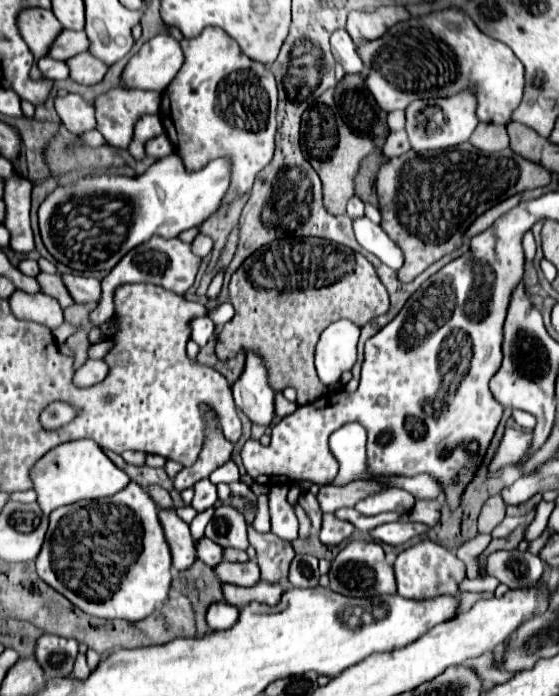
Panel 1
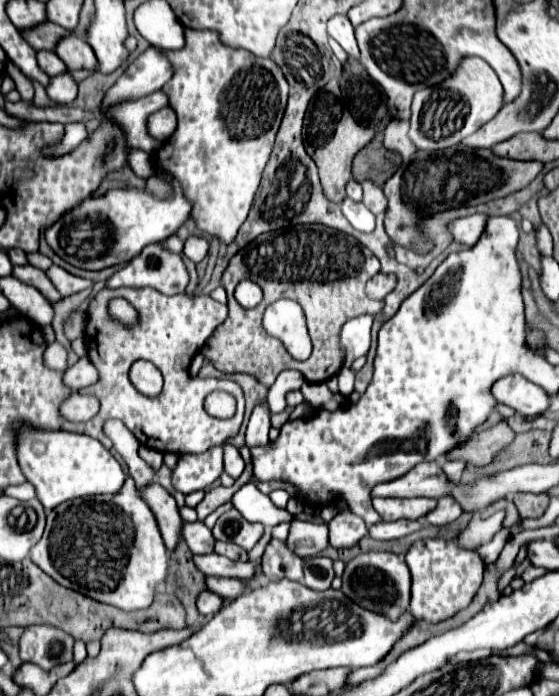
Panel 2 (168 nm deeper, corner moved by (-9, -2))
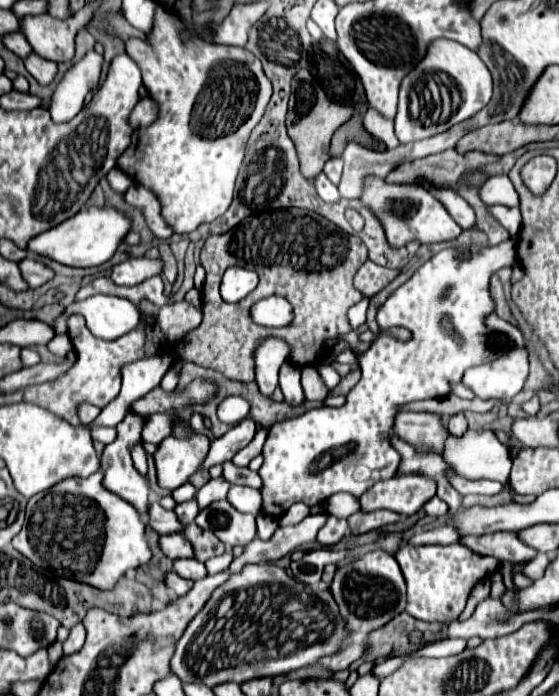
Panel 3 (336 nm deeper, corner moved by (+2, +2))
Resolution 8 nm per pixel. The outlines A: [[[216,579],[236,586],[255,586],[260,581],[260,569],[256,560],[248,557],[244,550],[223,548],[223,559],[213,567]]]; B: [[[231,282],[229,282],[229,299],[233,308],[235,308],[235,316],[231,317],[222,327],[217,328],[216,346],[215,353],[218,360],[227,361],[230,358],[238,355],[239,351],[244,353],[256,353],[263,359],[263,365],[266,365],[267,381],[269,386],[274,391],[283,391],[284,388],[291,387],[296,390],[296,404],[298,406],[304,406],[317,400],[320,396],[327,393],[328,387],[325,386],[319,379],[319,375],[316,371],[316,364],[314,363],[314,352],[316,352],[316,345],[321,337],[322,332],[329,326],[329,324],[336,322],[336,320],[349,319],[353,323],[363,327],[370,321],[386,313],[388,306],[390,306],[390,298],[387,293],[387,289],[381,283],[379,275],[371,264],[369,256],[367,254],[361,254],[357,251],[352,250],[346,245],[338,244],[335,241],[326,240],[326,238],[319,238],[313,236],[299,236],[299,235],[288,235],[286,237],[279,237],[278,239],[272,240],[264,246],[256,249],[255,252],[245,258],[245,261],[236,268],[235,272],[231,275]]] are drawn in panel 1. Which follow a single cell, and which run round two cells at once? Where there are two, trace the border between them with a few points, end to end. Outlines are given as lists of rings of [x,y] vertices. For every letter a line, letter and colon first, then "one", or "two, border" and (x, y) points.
A: two, border (221, 559), (229, 561), (249, 560)
B: one

